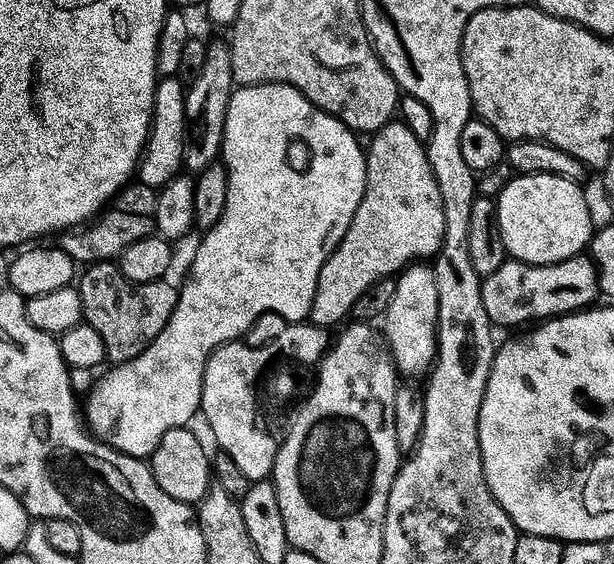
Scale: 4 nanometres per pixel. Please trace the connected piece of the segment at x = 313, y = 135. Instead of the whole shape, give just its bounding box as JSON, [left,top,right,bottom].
[84,85,368,459]

